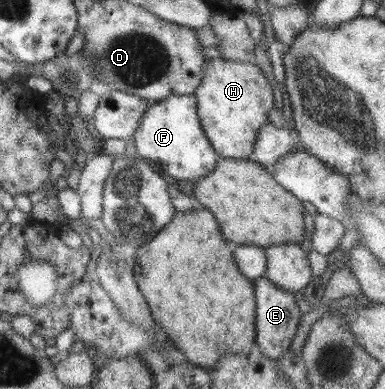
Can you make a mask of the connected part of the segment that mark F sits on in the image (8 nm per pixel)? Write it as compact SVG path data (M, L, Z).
M171 95L147 106L131 136L135 157L142 158L176 180L197 181L209 175L219 157L207 140L196 113L193 95Z

